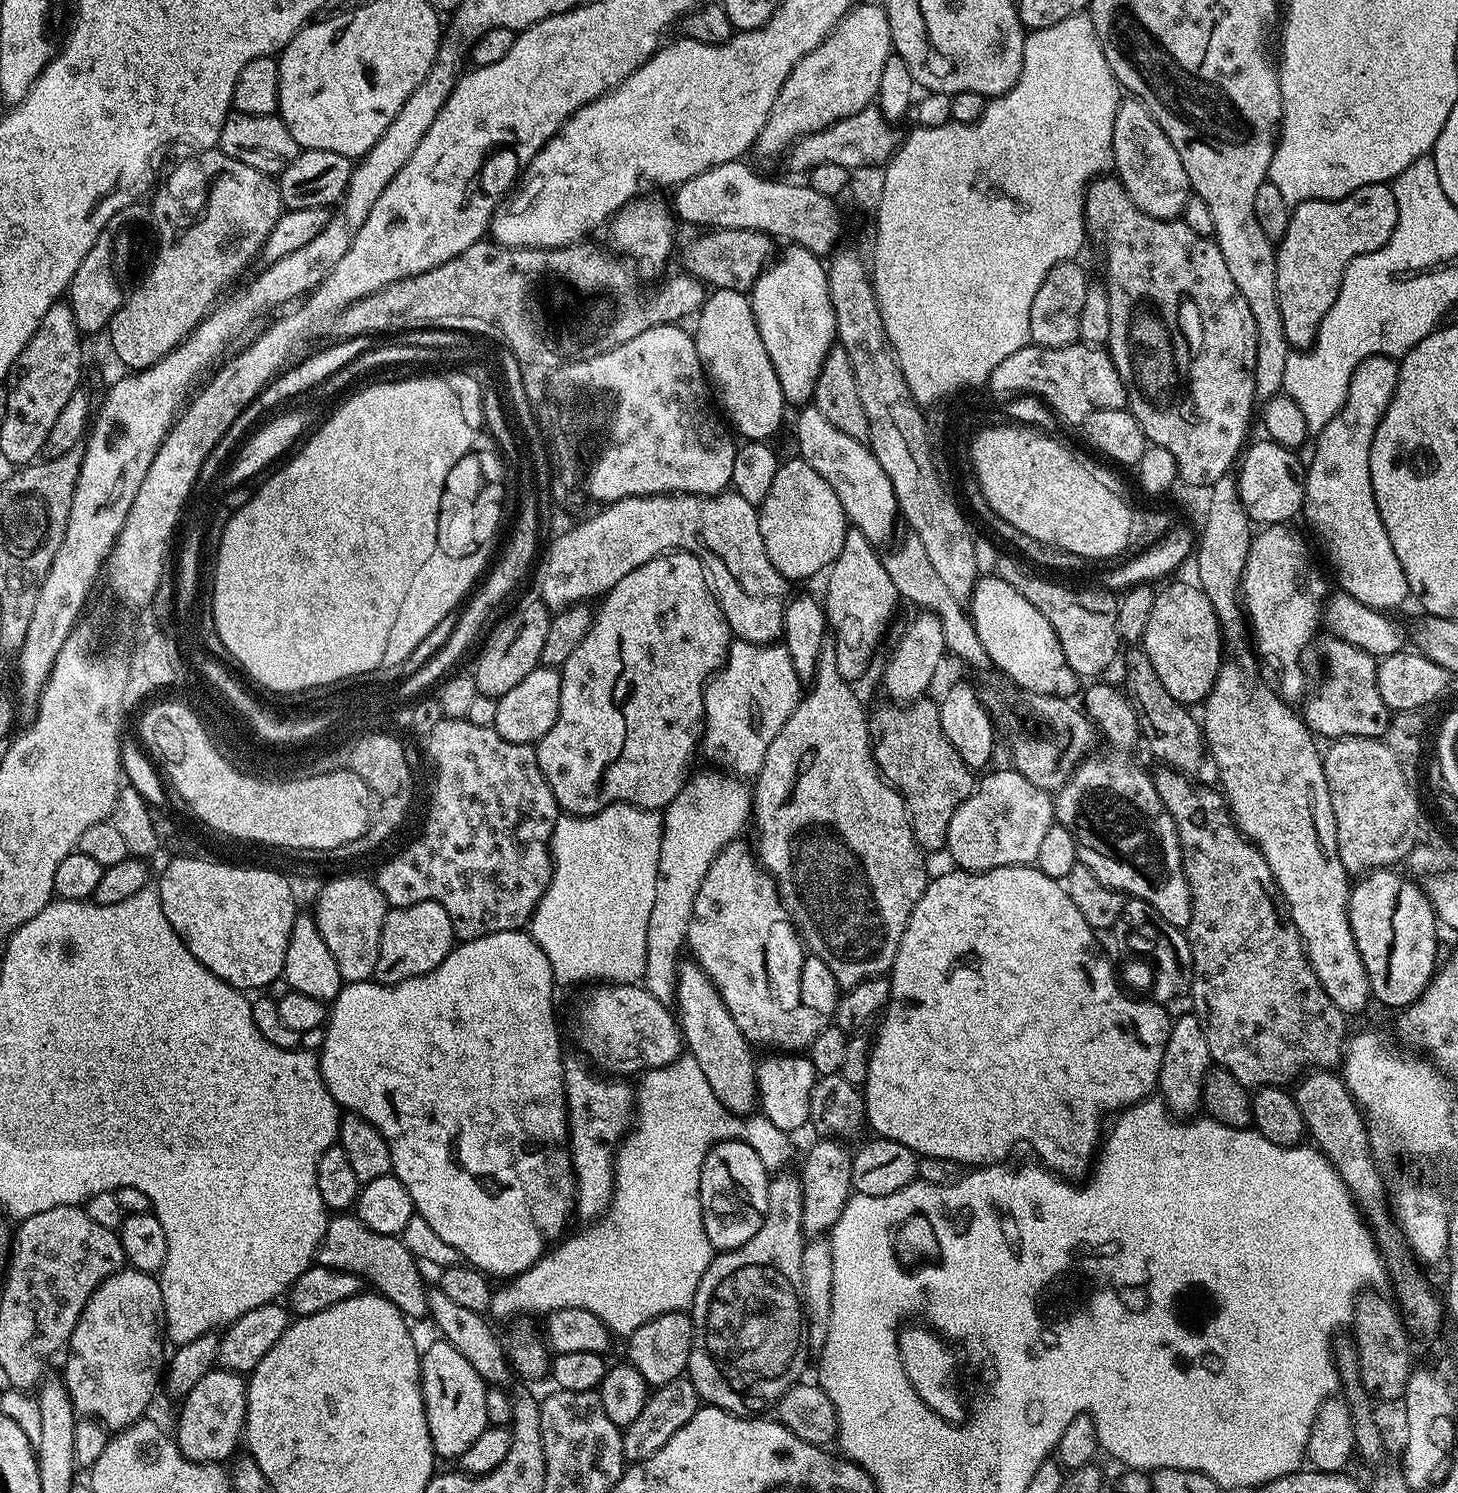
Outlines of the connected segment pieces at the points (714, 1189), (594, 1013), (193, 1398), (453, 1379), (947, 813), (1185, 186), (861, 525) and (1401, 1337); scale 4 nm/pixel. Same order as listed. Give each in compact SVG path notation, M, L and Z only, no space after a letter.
M739 1138L735 1140L723 1140L713 1144L702 1162L702 1174L700 1175L700 1205L702 1206L702 1222L706 1230L706 1238L711 1242L716 1252L729 1252L754 1238L758 1230L762 1230L764 1215L768 1213L768 1182L770 1174L758 1154L746 1146Z
M608 982L593 988L596 989L580 1004L580 1024L584 1027L580 1032L580 1044L584 1047L583 1055L601 1073L611 1074L616 1078L628 1078L631 1077L631 1072L643 1074L649 1068L661 1068L672 1064L682 1054L680 1025L665 1001L654 998L654 994L647 992L640 984Z
M219 1366L213 1367L212 1371L204 1375L202 1382L198 1382L198 1386L194 1386L194 1390L190 1390L190 1394L183 1397L181 1404L184 1405L180 1408L180 1417L176 1420L176 1432L174 1431L176 1447L180 1449L180 1453L187 1460L193 1460L199 1464L231 1461L237 1455L236 1446L239 1442L241 1445L244 1436L244 1419L248 1409L247 1379L239 1372L230 1372Z
M436 1338L428 1349L423 1349L420 1357L420 1389L432 1451L437 1457L444 1459L445 1456L446 1459L455 1461L463 1452L470 1450L470 1446L474 1446L474 1441L478 1434L482 1434L482 1430L490 1427L486 1418L488 1388L484 1379L447 1340Z
M921 698L903 706L895 702L884 702L881 708L871 709L868 730L872 738L872 751L880 774L897 789L904 798L908 816L912 819L912 833L916 843L925 853L931 854L945 847L948 842L950 818L958 806L972 793L974 787L973 769L962 762L958 750L950 746L940 721L940 705L935 699Z
M1121 99L1114 114L1112 163L1120 185L1138 210L1150 214L1150 218L1174 220L1183 217L1192 184L1186 178L1186 170L1182 170L1178 150L1170 146L1170 138L1162 134L1158 122L1154 122L1146 106L1138 99Z
M814 406L803 407L799 412L794 428L799 457L830 483L849 523L864 534L868 541L875 546L882 546L888 539L891 541L892 531L898 521L896 495L894 486L890 486L890 478L886 478L885 470L878 465L871 449L863 441L843 434Z
M1366 1290L1357 1297L1353 1316L1352 1338L1358 1351L1360 1378L1371 1397L1397 1401L1403 1397L1412 1371L1410 1338L1395 1305L1375 1292Z

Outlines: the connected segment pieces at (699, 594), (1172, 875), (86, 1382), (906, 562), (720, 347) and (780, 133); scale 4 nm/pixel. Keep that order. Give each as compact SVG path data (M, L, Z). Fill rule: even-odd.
M665 552L663 556L655 556L650 562L630 570L622 582L618 582L610 591L605 592L599 601L600 609L595 609L592 625L575 648L574 654L566 658L564 667L559 669L562 682L562 694L558 706L558 718L554 726L535 745L538 766L554 794L556 804L569 816L594 816L612 804L625 803L634 807L663 810L682 790L684 781L690 775L688 763L692 755L697 755L704 735L704 686L717 670L724 667L728 658L728 648L734 637L726 618L722 614L716 594L712 591L710 577L704 570L704 563L689 552Z
M1092 682L1088 689L1085 687L1084 704L1082 703L1083 711L1086 713L1089 720L1096 725L1099 735L1109 744L1109 748L1099 756L1093 755L1091 758L1081 760L1080 765L1073 770L1072 777L1062 785L1060 791L1054 796L1054 816L1055 819L1062 825L1066 826L1066 830L1070 830L1070 834L1074 834L1074 842L1076 843L1076 858L1079 863L1084 864L1090 870L1094 870L1094 878L1098 878L1098 882L1102 882L1107 888L1112 888L1116 892L1123 892L1125 897L1141 900L1150 906L1154 906L1154 910L1158 910L1158 914L1162 914L1162 918L1166 918L1166 922L1170 922L1176 928L1187 929L1190 922L1190 914L1192 913L1192 895L1188 889L1188 879L1184 873L1184 859L1180 853L1180 839L1178 838L1178 830L1174 818L1166 810L1166 806L1162 802L1162 798L1158 798L1158 790L1154 786L1152 776L1149 773L1144 773L1142 769L1136 765L1134 757L1128 753L1128 747L1140 736L1140 724L1136 721L1136 711L1132 708L1127 695L1119 687L1116 688L1112 684L1100 684L1104 682Z
M125 1266L106 1278L98 1290L94 1290L82 1310L80 1320L74 1326L70 1351L67 1353L68 1361L64 1364L62 1381L75 1411L81 1417L99 1421L108 1430L128 1428L135 1420L141 1419L162 1382L162 1373L166 1368L164 1344L166 1329L159 1279L153 1273L140 1272L131 1266Z
M911 530L905 533L900 541L897 539L891 545L893 548L888 553L885 551L882 556L886 574L890 574L890 582L894 582L896 587L897 597L901 601L909 600L910 603L917 604L917 609L933 612L936 615L938 622L942 622L944 651L949 657L957 656L962 663L969 664L970 667L977 668L980 672L986 671L990 668L986 646L982 646L982 638L978 638L976 627L972 625L971 615L950 594L950 590L934 571L930 558L926 558L926 546L922 546L922 538L918 538L918 534Z
M718 288L709 291L704 305L700 307L699 313L695 317L694 323L696 323L694 339L698 350L698 358L704 364L704 375L722 412L722 407L724 407L725 413L723 412L723 415L726 417L727 423L737 433L740 431L744 435L743 439L745 441L771 441L771 436L779 430L780 423L784 420L786 401L782 394L782 386L778 386L778 376L774 374L770 356L766 354L766 346L762 346L762 334L758 334L758 326L752 313L751 299L738 290Z
M857 3L837 22L832 33L790 70L778 98L774 98L770 118L766 118L766 126L758 134L755 151L764 156L787 153L797 138L869 107L877 99L882 66L893 52L887 11L881 5Z

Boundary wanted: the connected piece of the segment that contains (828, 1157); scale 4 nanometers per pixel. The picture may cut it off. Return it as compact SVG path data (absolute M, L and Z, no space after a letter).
M820 1138L817 1144L804 1156L804 1165L798 1168L798 1175L802 1182L802 1218L804 1219L804 1235L808 1238L820 1238L831 1233L832 1227L842 1218L842 1210L846 1206L852 1190L852 1152L844 1149L839 1139Z

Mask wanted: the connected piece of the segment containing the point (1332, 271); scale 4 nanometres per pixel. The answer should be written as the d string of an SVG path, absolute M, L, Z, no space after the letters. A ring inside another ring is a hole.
M1371 184L1354 190L1341 200L1307 200L1291 209L1286 234L1276 248L1278 270L1278 306L1282 310L1282 326L1286 329L1289 345L1296 350L1307 350L1316 343L1322 318L1334 306L1346 266L1367 252L1386 246L1398 220L1398 208L1388 184Z

